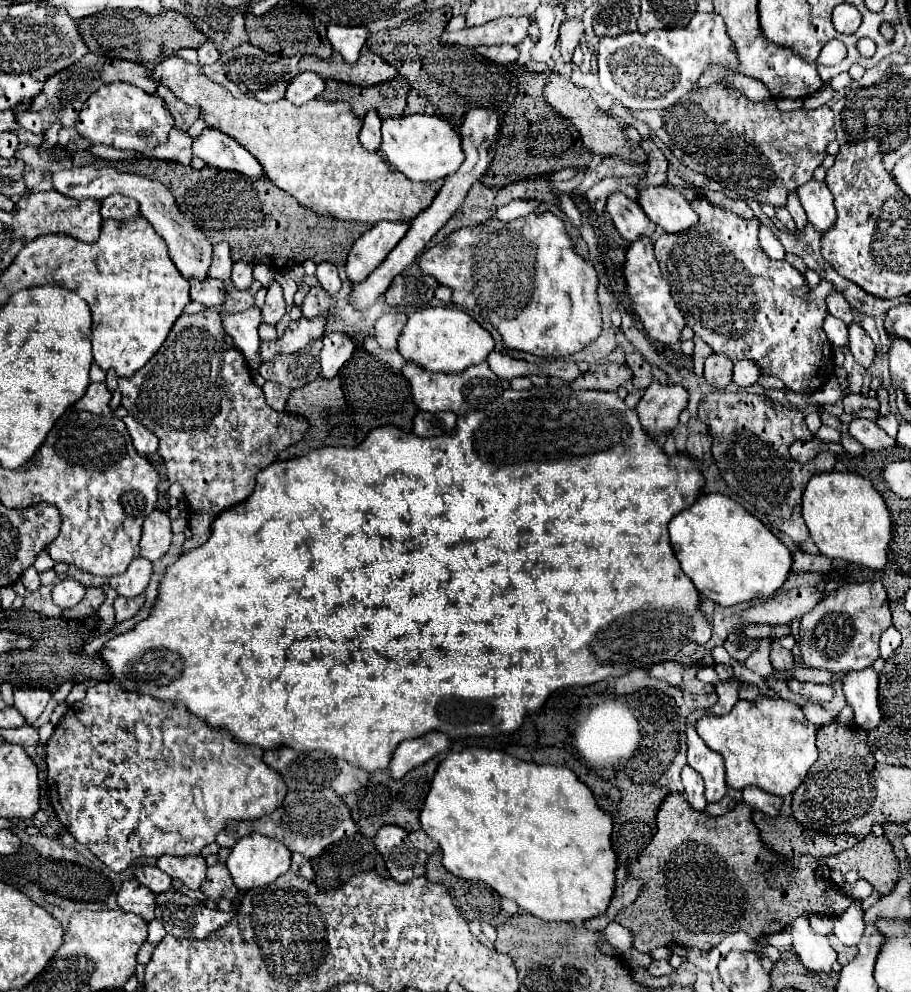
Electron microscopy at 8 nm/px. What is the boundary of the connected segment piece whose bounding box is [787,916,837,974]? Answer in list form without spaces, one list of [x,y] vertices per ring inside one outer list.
[[[805,916],[795,918],[787,930],[793,934],[793,948],[801,958],[801,964],[811,972],[831,972],[831,964],[837,960],[837,952],[831,948],[829,940],[815,934]]]

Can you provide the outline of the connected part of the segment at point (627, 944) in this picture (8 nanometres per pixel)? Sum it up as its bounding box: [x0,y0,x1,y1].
[605,922,633,954]

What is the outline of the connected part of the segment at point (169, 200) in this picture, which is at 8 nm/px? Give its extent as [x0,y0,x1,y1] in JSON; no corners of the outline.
[53,166,211,278]

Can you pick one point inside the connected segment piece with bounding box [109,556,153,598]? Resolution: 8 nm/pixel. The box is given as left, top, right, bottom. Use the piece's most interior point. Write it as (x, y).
(132, 583)

